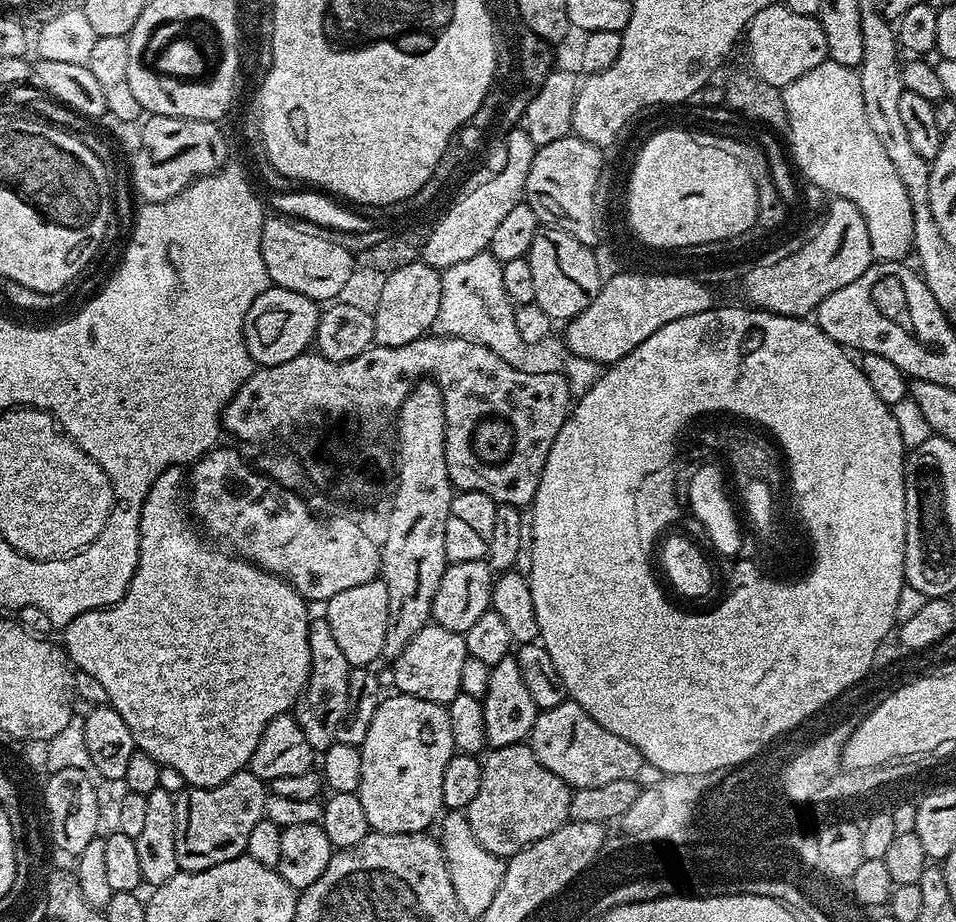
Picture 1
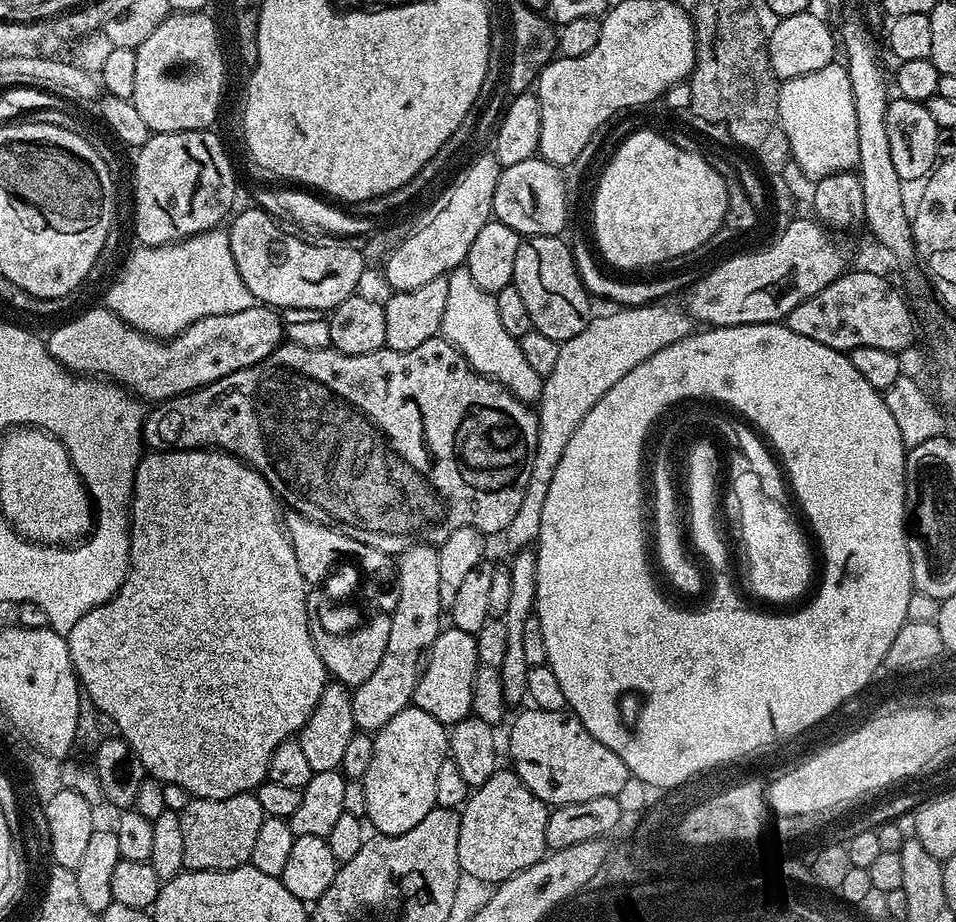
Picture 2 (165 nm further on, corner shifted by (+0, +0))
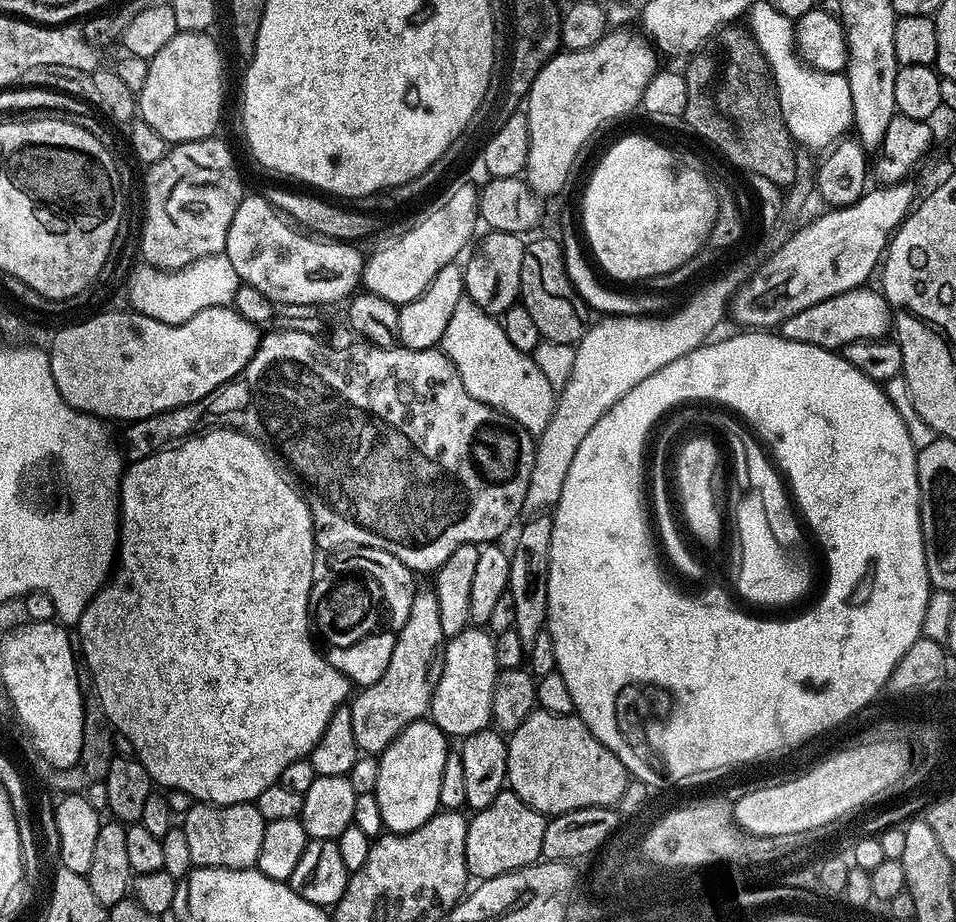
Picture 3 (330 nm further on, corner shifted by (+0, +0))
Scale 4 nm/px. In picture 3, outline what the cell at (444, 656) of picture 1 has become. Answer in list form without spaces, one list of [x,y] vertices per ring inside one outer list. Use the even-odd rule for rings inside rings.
[[[480,626],[463,628],[443,645],[442,663],[432,690],[430,719],[445,736],[463,738],[492,724],[492,695],[498,671],[495,645],[495,639]]]

